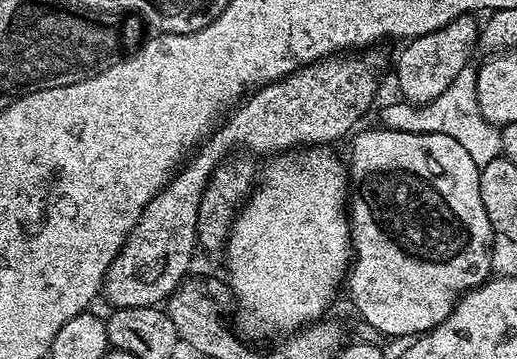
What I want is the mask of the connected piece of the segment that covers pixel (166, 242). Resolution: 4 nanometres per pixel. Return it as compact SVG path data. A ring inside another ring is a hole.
M377 52L362 53L365 54L362 58L353 58L357 56L322 58L320 62L312 62L309 66L304 66L302 70L296 70L293 74L288 74L286 78L279 79L278 82L269 82L266 86L254 89L228 115L229 120L225 124L223 122L196 151L197 159L193 163L190 161L170 181L169 185L158 192L147 204L147 208L142 212L135 228L127 236L123 248L115 256L111 268L105 273L103 298L110 302L110 307L122 310L140 306L161 306L185 281L190 273L189 265L193 262L193 250L198 249L199 200L203 196L215 168L238 148L244 148L253 156L258 156L257 154L273 156L278 152L292 151L302 144L306 144L308 147L333 144L329 142L339 141L344 134L352 135L358 125L356 122L372 108L373 97L377 94L377 81L380 80L381 73L385 70L384 56L373 53Z

